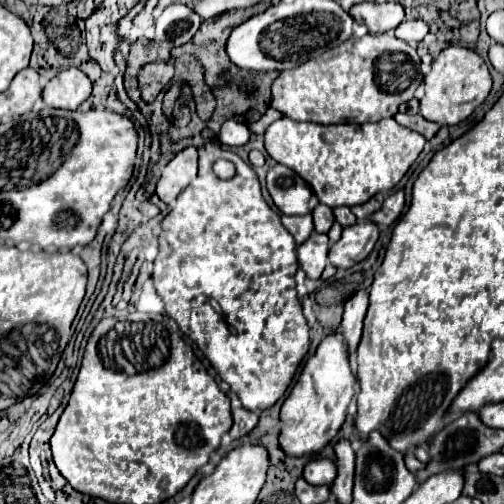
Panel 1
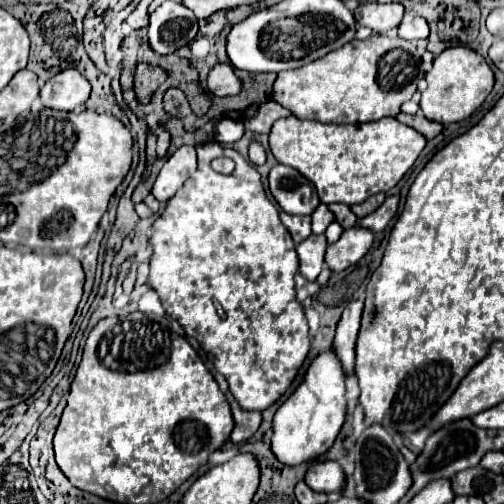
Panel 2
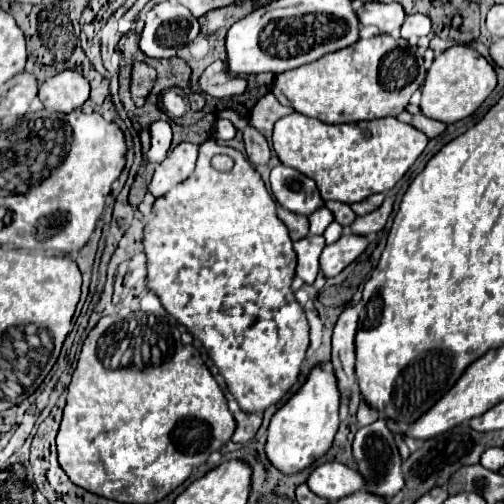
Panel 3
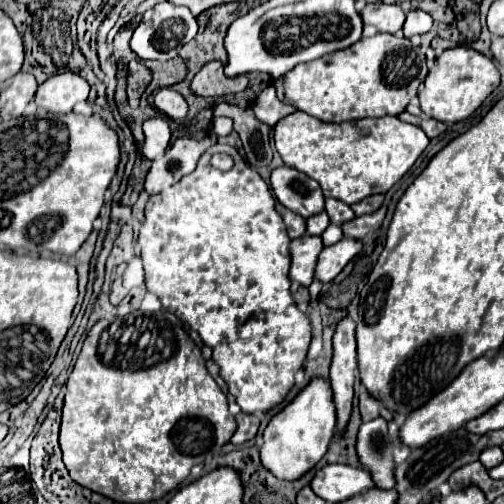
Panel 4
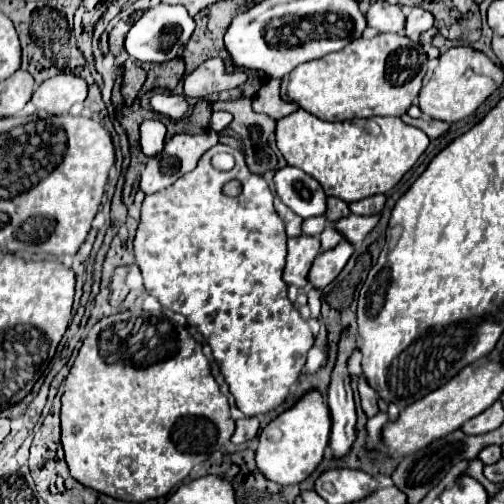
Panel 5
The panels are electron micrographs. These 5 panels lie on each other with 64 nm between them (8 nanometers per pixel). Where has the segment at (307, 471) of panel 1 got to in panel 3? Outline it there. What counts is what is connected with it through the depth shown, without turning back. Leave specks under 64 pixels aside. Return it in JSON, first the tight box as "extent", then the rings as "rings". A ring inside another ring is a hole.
{"extent":[308,462,364,502],"rings":[[[340,462],[320,464],[308,478],[308,486],[314,494],[336,502],[352,492],[364,488],[364,480],[358,470],[352,470]]]}

